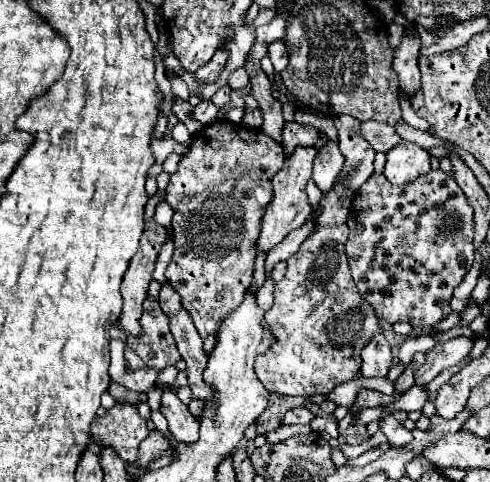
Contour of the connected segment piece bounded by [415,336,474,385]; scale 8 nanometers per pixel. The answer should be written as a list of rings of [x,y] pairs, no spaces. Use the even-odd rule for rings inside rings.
[[[460,336],[448,340],[443,344],[437,344],[432,351],[426,354],[426,361],[415,371],[415,383],[425,385],[429,383],[437,373],[441,373],[445,367],[457,365],[461,359],[465,359],[471,349],[473,340],[466,336]]]

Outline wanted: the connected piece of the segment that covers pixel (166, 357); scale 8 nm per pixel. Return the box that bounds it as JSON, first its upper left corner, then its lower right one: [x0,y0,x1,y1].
[127,295,181,371]

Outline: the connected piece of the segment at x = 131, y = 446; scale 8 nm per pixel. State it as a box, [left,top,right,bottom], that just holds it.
[91,404,149,463]

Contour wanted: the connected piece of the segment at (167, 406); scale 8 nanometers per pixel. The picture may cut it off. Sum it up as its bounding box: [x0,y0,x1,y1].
[161,387,199,445]

